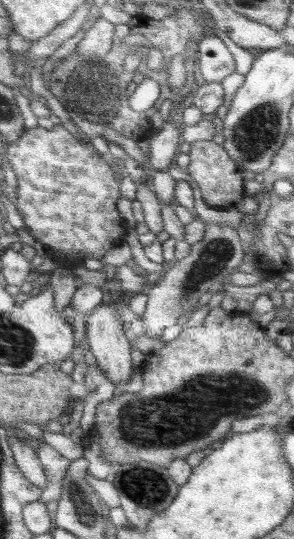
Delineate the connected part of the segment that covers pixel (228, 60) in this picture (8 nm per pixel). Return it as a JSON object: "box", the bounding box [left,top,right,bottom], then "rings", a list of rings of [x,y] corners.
{"box":[199,34,235,82],"rings":[[[208,34],[199,44],[200,74],[204,82],[224,81],[235,71],[235,60],[220,38]]]}

